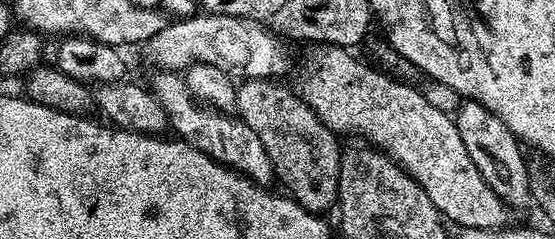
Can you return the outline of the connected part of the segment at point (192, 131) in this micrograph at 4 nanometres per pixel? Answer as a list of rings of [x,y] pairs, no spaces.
[[[160,71],[157,77],[150,82],[150,88],[155,93],[158,103],[168,115],[171,130],[176,131],[175,136],[181,141],[188,142],[198,151],[210,155],[212,161],[225,165],[236,173],[243,173],[249,180],[257,185],[268,187],[274,181],[273,168],[270,157],[258,139],[258,135],[247,126],[239,116],[221,113],[211,107],[197,103],[188,95],[188,88],[183,76],[179,72]]]

